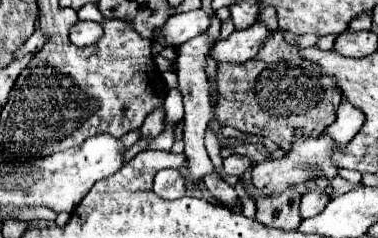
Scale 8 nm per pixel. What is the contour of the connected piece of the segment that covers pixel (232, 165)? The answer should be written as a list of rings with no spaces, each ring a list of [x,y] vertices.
[[[229,155],[223,159],[223,173],[225,175],[241,175],[245,169],[245,159],[241,155]]]

